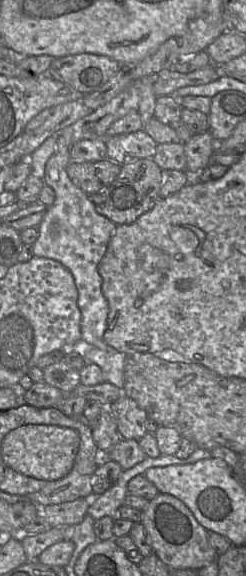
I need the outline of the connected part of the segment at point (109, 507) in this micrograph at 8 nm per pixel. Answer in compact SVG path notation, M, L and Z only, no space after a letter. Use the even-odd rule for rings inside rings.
M198 447L190 456L185 459L177 458L175 455L160 455L152 458L146 457L142 462L123 471L117 482L106 492L99 495L89 506L88 514L95 520L102 517L121 519L118 517L118 510L124 504L124 499L128 494L128 482L135 476L144 474L151 467L162 467L171 464L190 464L198 460L211 458L210 450Z

